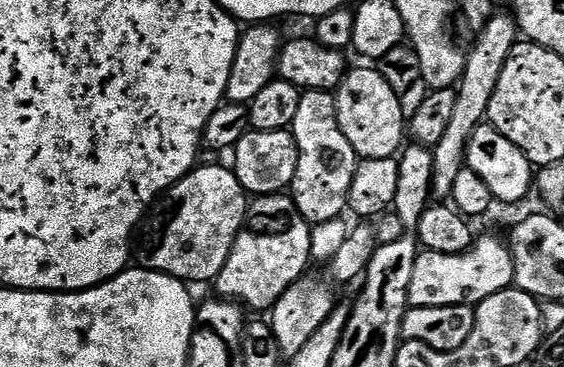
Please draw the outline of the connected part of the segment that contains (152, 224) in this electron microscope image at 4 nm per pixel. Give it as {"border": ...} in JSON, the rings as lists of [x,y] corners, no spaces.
{"border":[[[203,165],[194,168],[193,172],[172,185],[168,193],[150,208],[147,220],[140,226],[139,240],[135,245],[135,261],[140,268],[166,273],[186,283],[212,282],[219,275],[219,271],[223,271],[223,263],[227,263],[227,255],[231,255],[231,247],[245,223],[247,194],[232,168]]]}

